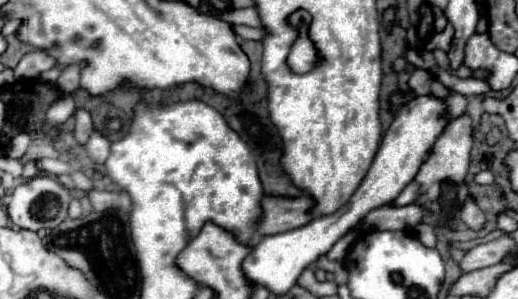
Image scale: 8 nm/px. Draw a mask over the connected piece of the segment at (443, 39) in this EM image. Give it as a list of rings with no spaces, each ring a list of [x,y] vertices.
[[[448,25],[446,29],[444,29],[444,33],[434,33],[426,43],[424,43],[424,47],[426,47],[426,51],[432,51],[432,49],[444,49],[444,51],[450,51],[450,47],[452,47],[452,39],[454,39],[454,27],[452,25]]]

